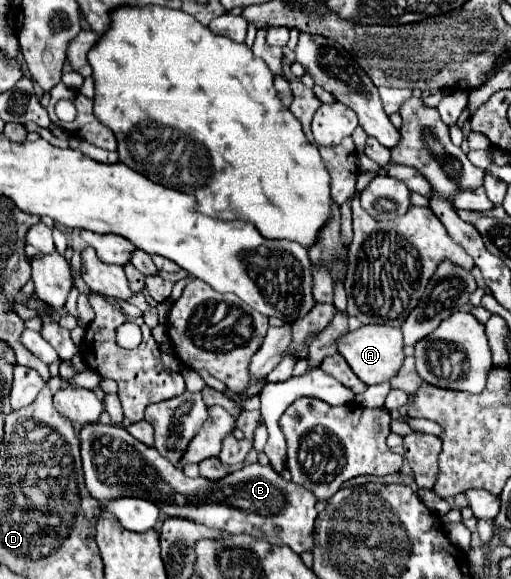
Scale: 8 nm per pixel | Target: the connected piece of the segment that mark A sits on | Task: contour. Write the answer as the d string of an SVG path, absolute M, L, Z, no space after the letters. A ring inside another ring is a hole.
M364 325L358 331L350 331L338 339L338 353L346 359L354 375L364 385L380 385L390 381L404 361L404 343L402 331L392 329L390 325Z

